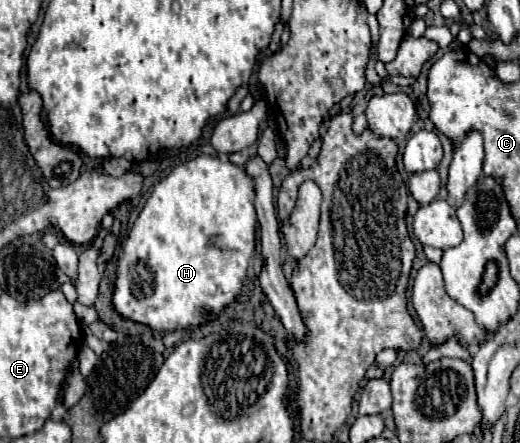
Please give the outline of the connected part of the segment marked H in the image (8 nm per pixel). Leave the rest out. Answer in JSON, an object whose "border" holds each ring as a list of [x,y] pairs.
{"border":[[[201,154],[175,166],[171,174],[153,188],[127,236],[123,254],[117,260],[117,278],[111,300],[117,314],[157,332],[193,330],[205,316],[209,316],[209,312],[221,314],[241,292],[241,282],[247,276],[247,266],[255,252],[257,214],[253,198],[255,190],[245,170],[231,162],[221,162],[217,156]]]}

